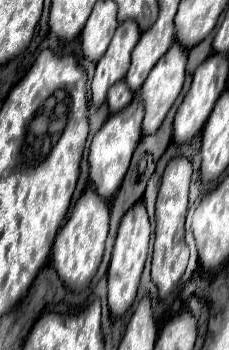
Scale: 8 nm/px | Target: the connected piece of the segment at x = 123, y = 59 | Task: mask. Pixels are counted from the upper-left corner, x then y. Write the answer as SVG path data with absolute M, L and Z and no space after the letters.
M125 20L119 24L107 52L97 62L97 70L91 82L91 100L95 106L101 106L105 102L109 86L125 78L131 62L131 52L139 42L139 36L141 30L137 28L135 20Z

